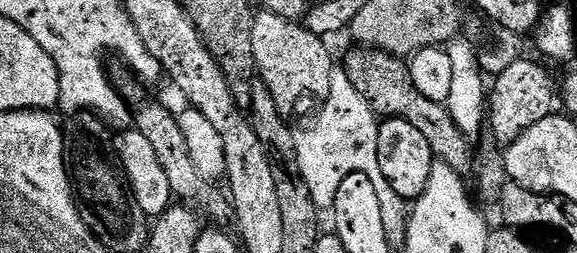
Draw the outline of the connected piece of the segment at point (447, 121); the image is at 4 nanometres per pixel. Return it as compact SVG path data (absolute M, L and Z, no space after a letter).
M352 48L356 49L350 50L345 55L342 67L350 83L354 83L358 95L362 95L362 99L366 99L366 103L381 118L397 117L414 123L414 127L422 131L426 143L430 143L432 156L437 162L448 165L454 172L461 175L467 174L467 169L472 165L473 142L456 126L447 104L426 99L426 95L422 95L422 91L414 87L414 79L408 70L408 61L381 49Z

